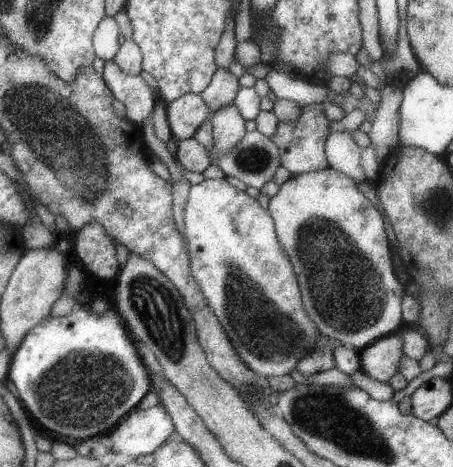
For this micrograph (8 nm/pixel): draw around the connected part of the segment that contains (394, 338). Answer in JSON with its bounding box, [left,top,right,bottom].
[360,332,403,383]

